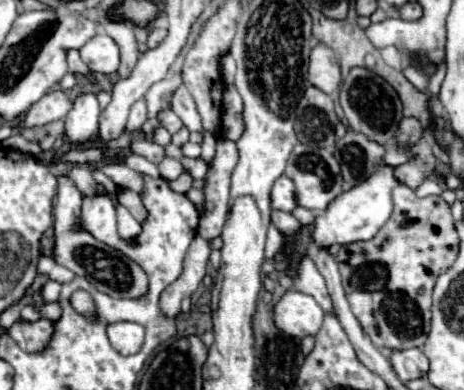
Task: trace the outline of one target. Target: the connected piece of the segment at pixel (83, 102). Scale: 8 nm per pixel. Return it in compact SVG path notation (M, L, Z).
M81 93L75 101L71 111L65 117L65 133L75 143L81 145L93 135L97 135L97 119L101 115L99 101L95 93Z

